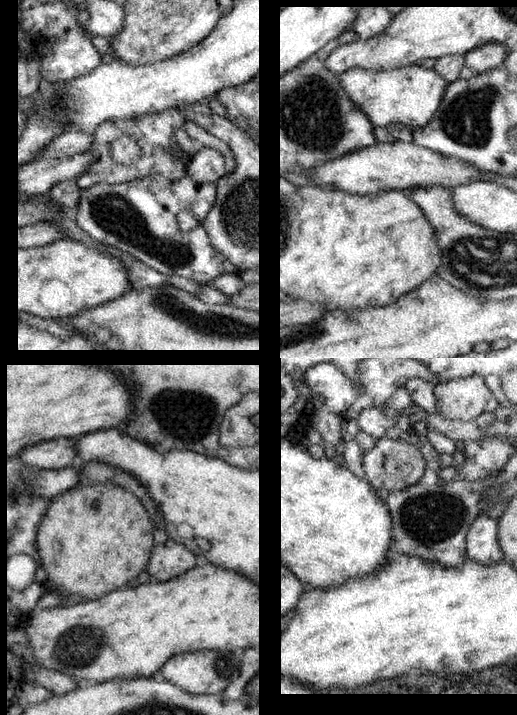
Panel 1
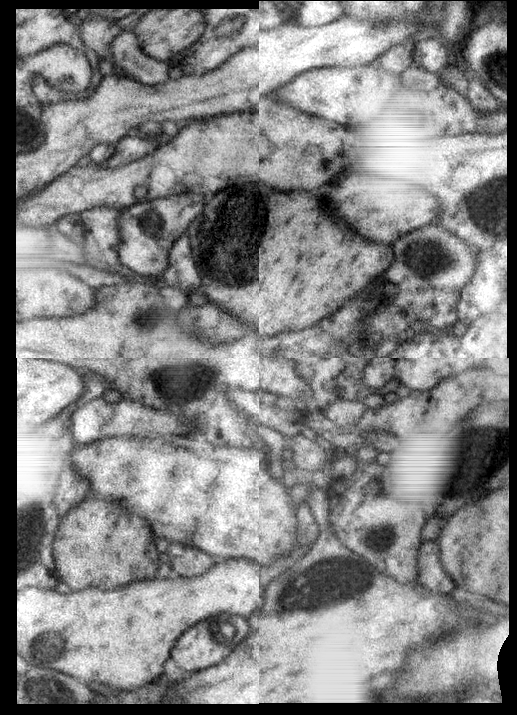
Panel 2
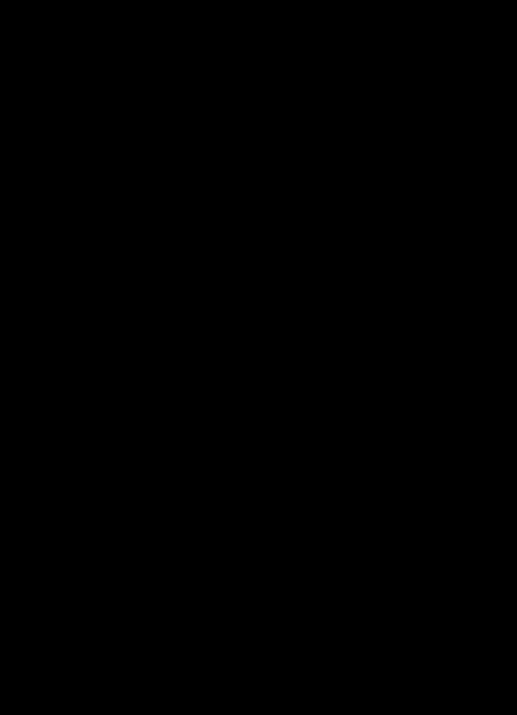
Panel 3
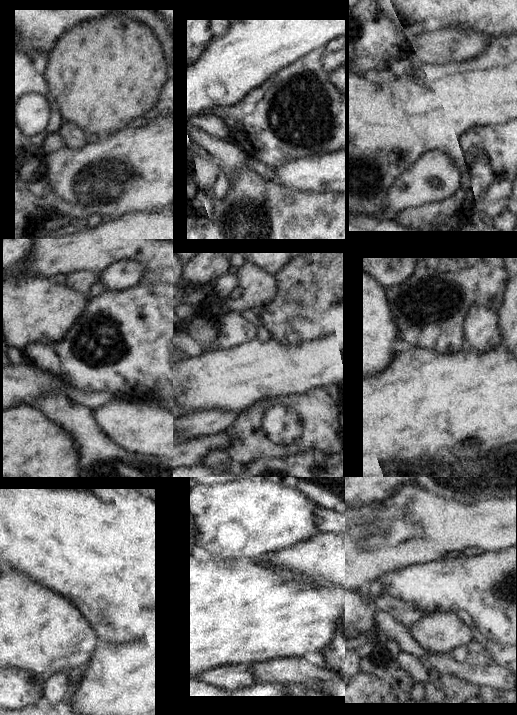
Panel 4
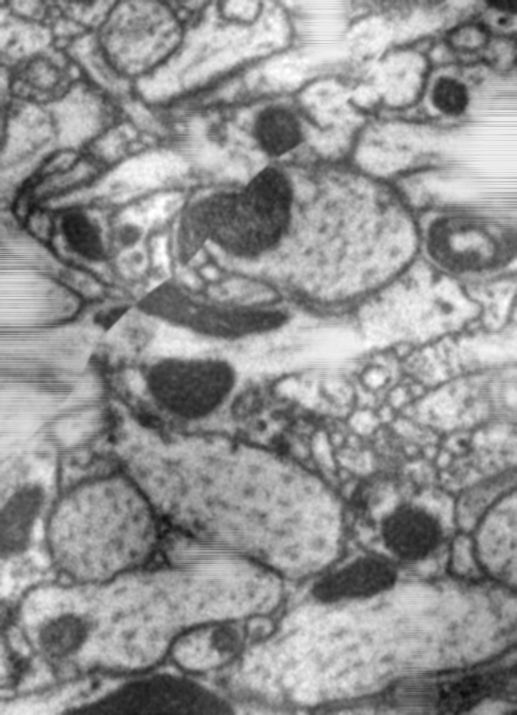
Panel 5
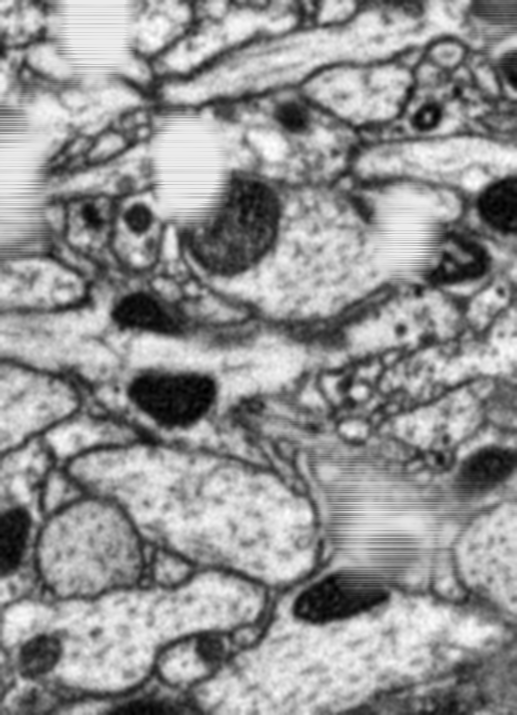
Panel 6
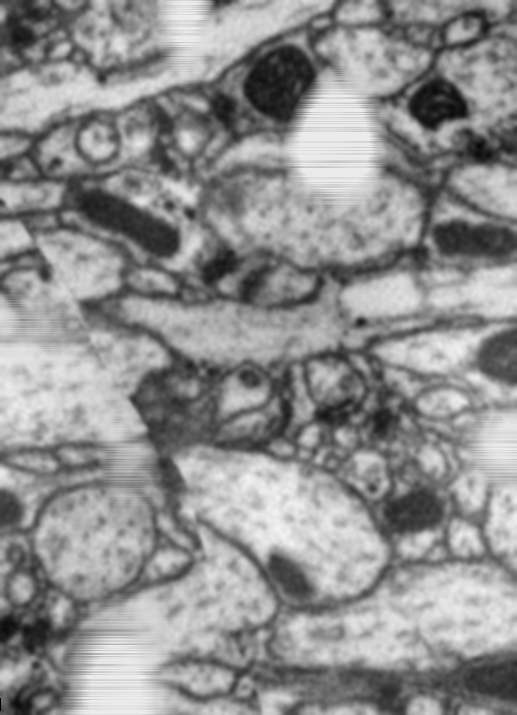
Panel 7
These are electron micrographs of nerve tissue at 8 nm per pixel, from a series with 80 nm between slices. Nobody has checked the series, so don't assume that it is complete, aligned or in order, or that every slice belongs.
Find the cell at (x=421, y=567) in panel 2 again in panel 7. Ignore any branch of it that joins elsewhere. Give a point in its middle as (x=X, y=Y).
(x=465, y=541)

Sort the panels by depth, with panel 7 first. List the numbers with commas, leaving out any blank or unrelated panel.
7, 4, 1, 5, 6, 2

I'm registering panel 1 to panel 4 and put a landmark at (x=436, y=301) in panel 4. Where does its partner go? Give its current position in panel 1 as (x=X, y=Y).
(x=444, y=512)

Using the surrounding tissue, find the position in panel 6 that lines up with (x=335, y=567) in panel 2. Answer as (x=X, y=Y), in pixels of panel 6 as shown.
(x=343, y=580)

